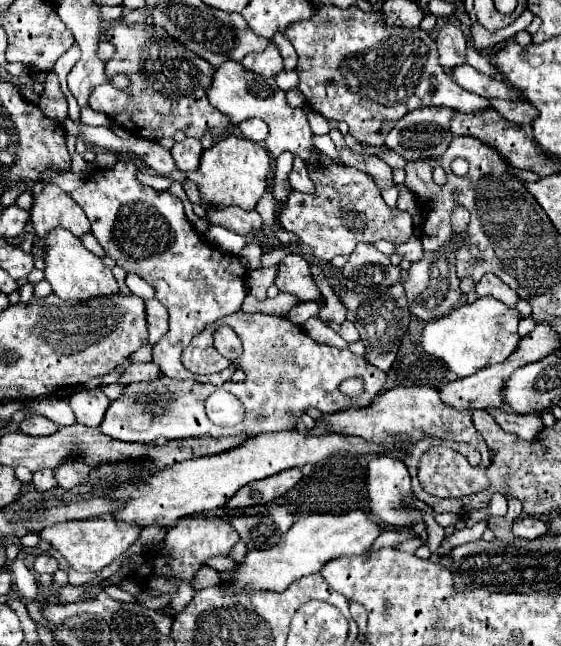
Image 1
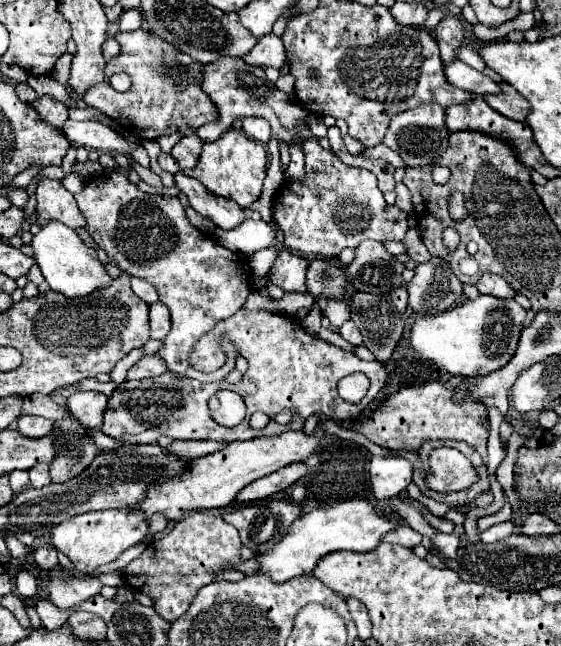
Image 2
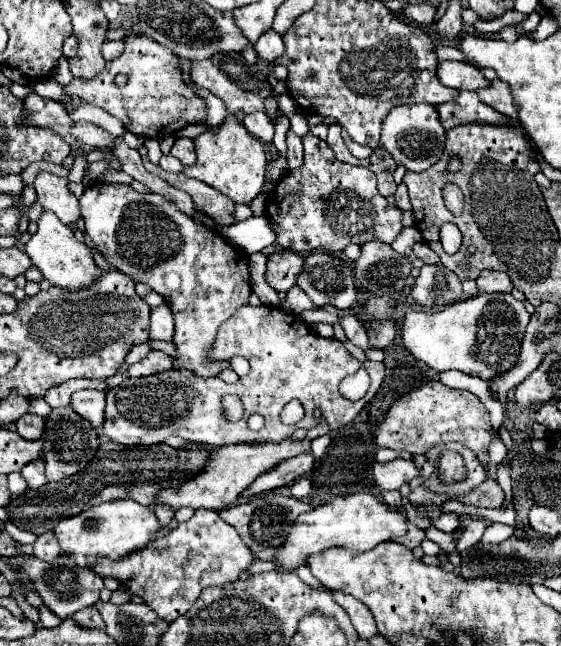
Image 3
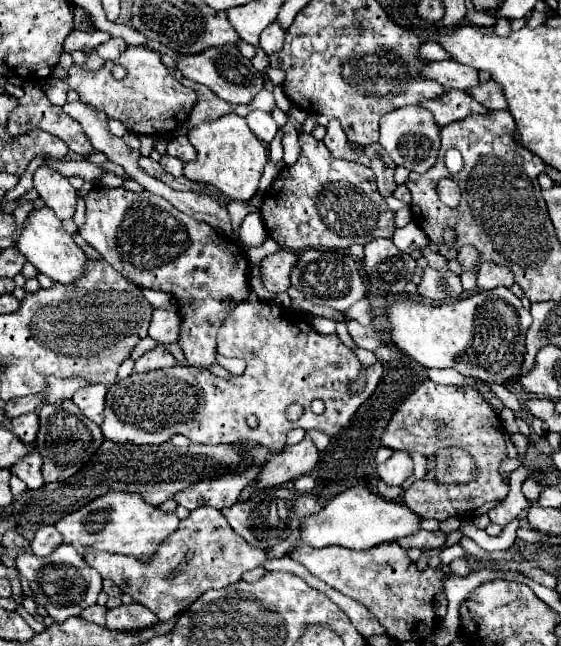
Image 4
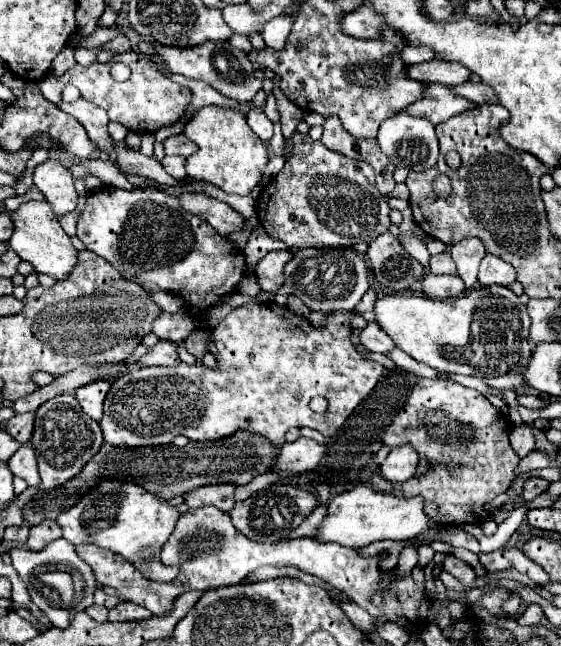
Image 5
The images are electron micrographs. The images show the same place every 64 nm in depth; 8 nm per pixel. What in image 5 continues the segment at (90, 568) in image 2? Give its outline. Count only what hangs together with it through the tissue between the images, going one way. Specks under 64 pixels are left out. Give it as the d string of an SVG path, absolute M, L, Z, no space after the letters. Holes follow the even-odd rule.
M106 478L100 480L96 488L88 490L72 508L62 510L56 522L62 526L64 538L70 544L90 542L100 548L108 548L132 562L136 570L140 570L146 578L172 580L178 572L168 570L160 562L160 550L168 536L174 532L178 518L178 508L172 506L168 500L142 490L142 486L136 486L134 482Z

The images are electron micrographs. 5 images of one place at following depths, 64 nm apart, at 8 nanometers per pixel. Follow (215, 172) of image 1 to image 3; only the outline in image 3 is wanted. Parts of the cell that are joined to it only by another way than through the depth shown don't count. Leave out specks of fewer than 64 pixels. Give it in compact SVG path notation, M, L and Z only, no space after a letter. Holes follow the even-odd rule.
M226 116L224 122L216 126L216 130L206 130L200 136L196 136L194 144L198 160L196 164L184 166L182 170L184 174L188 174L188 178L206 182L208 186L216 188L218 192L226 194L228 198L240 204L250 204L252 198L262 192L266 164L268 164L266 148L258 138L254 138L246 130L246 126L236 116Z

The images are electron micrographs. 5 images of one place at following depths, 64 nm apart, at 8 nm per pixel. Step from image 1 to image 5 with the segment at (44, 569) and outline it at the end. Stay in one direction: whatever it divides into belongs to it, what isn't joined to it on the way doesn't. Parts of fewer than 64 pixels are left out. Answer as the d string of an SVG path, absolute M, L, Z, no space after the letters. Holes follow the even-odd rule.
M42 520L40 524L30 528L26 544L28 544L30 550L42 550L48 542L52 542L60 536L62 536L62 530L60 530L56 520Z

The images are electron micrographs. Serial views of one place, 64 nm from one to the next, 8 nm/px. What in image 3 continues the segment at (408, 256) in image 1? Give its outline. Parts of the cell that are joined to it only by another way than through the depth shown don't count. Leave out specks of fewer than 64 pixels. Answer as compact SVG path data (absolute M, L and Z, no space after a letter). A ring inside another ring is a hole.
M416 242L414 244L414 254L424 260L424 264L438 264L440 258L436 252L432 252L432 248L426 244L426 242Z

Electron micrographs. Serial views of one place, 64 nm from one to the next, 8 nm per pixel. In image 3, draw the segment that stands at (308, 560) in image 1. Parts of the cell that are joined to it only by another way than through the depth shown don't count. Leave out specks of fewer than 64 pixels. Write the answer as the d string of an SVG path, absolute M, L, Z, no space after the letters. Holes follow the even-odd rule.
M356 492L348 496L338 496L332 502L318 506L310 512L300 514L296 518L296 524L292 526L286 542L282 544L280 552L276 554L276 562L280 564L282 572L290 572L296 566L306 564L306 558L310 554L322 552L332 546L342 546L356 552L366 552L378 546L380 542L394 540L404 536L408 530L408 518L404 510L392 508L388 504L382 504L374 494L370 492Z

